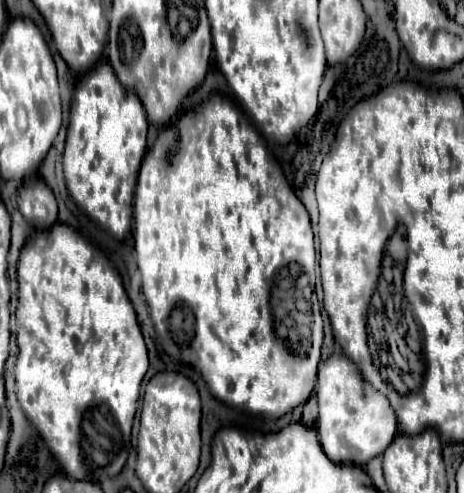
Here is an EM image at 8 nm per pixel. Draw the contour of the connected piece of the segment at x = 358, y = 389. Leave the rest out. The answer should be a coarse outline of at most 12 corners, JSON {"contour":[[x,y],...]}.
{"contour":[[355,363],[319,365],[319,441],[363,467],[395,439],[387,397]]}

